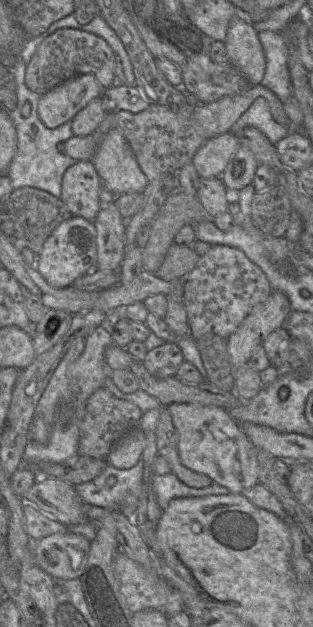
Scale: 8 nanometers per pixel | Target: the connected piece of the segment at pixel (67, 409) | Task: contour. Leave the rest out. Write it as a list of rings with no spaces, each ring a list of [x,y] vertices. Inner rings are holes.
[[[101,325],[86,337],[81,356],[74,362],[60,361],[36,406],[36,417],[50,425],[50,437],[46,444],[28,441],[22,455],[21,466],[35,467],[42,461],[63,462],[79,455],[78,445],[81,423],[84,418],[88,398],[98,388],[105,386],[120,399],[136,404],[144,413],[151,409],[162,408],[158,400],[141,389],[125,394],[113,383],[111,372],[104,360],[105,350],[112,344],[111,335]]]

